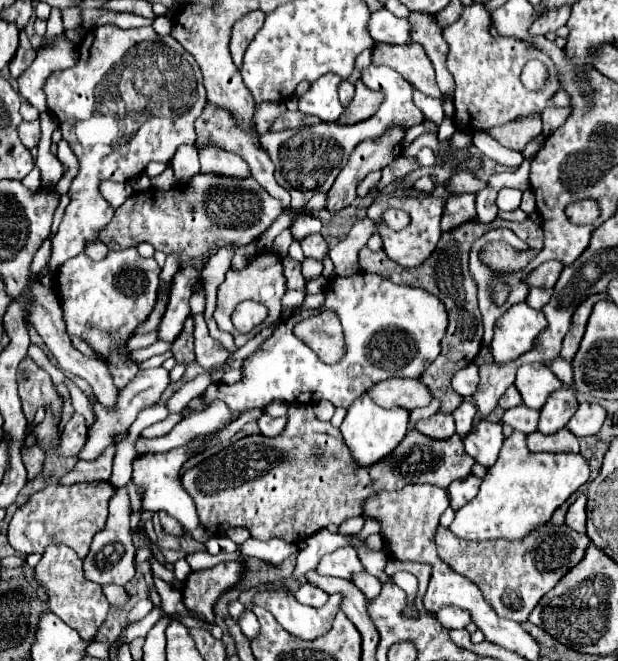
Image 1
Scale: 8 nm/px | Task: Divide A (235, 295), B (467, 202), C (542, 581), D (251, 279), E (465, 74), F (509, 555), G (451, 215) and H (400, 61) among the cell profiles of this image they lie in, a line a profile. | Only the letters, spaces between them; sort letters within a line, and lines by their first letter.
A D
B G
C F
E
H

